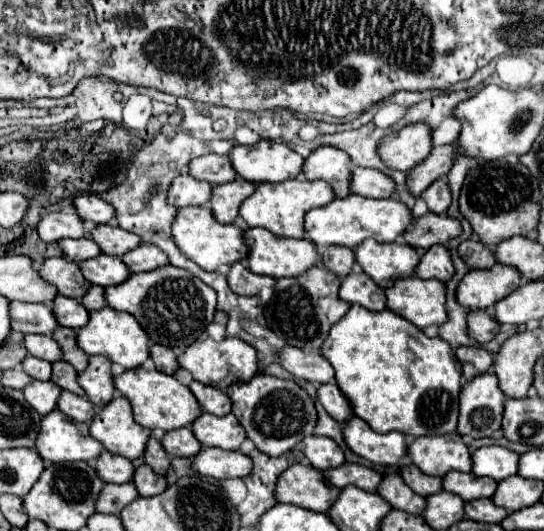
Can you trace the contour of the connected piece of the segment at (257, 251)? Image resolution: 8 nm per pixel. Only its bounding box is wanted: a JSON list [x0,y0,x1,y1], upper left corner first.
[244,228,320,278]

